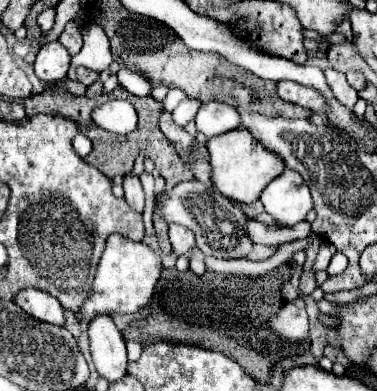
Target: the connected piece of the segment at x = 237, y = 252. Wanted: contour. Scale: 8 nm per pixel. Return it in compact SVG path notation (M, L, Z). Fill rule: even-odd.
M182 182L174 186L172 190L164 192L162 196L162 216L166 222L184 224L196 234L196 246L206 256L222 256L226 260L234 258L248 258L252 252L252 238L246 234L246 214L226 196L220 196L220 192L206 188L202 182Z

